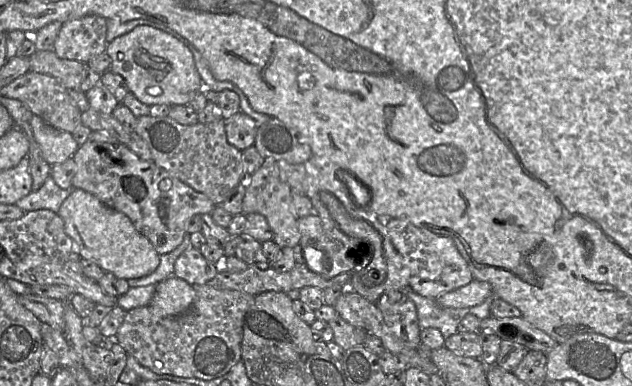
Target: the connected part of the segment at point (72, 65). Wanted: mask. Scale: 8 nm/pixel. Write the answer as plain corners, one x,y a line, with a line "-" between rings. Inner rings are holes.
37,50
29,56
29,63
30,71
48,74
64,86
82,112
90,108
80,88
84,71
82,62
60,58
54,50

